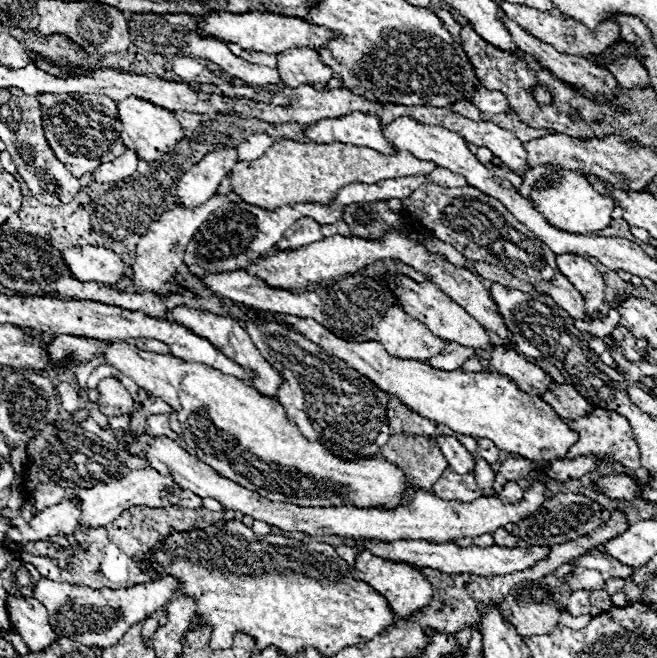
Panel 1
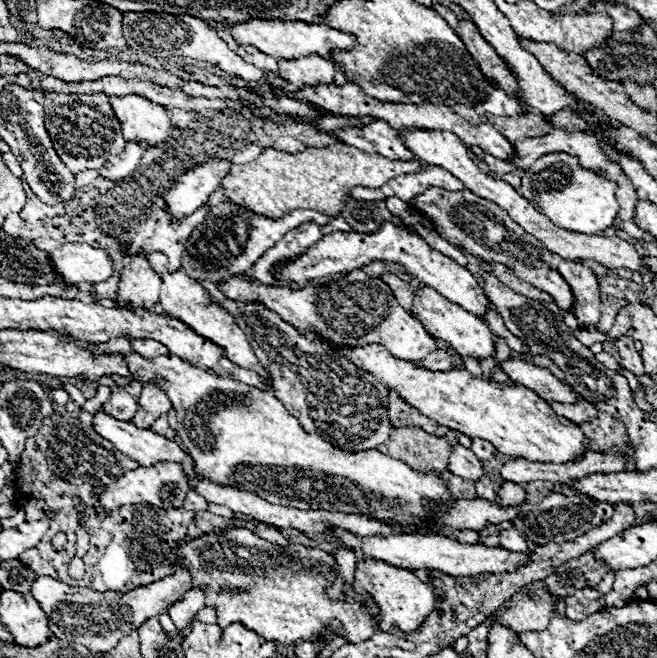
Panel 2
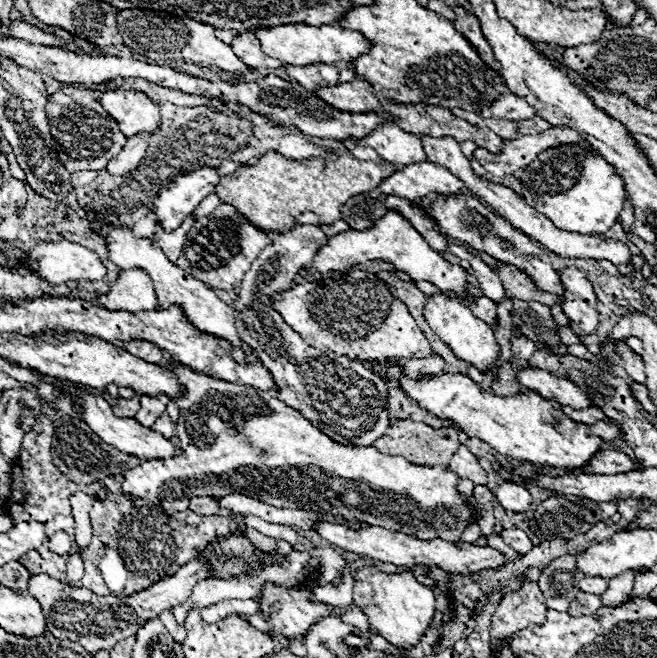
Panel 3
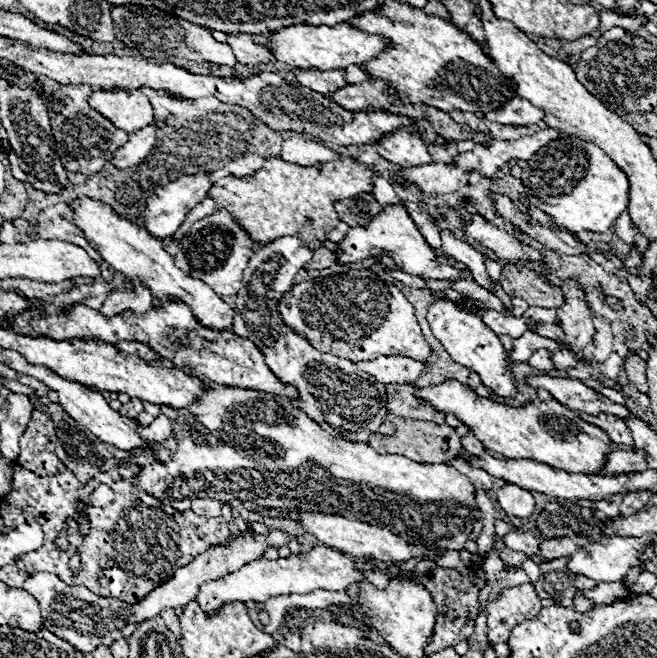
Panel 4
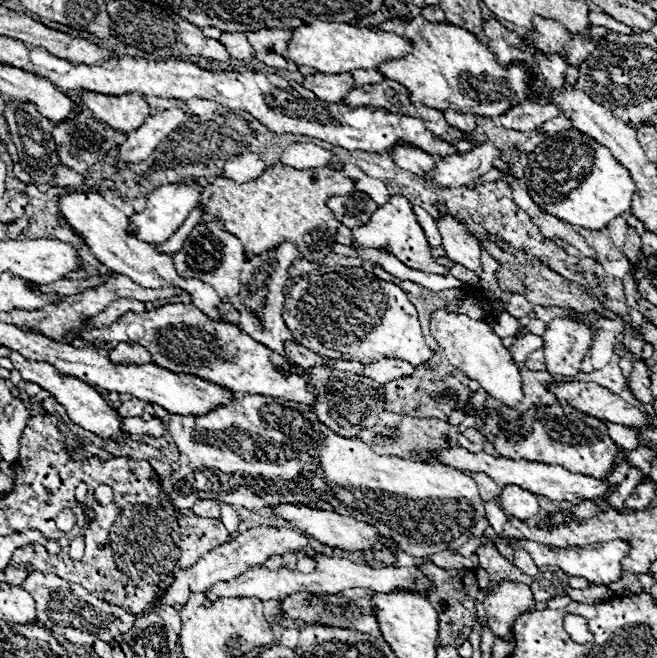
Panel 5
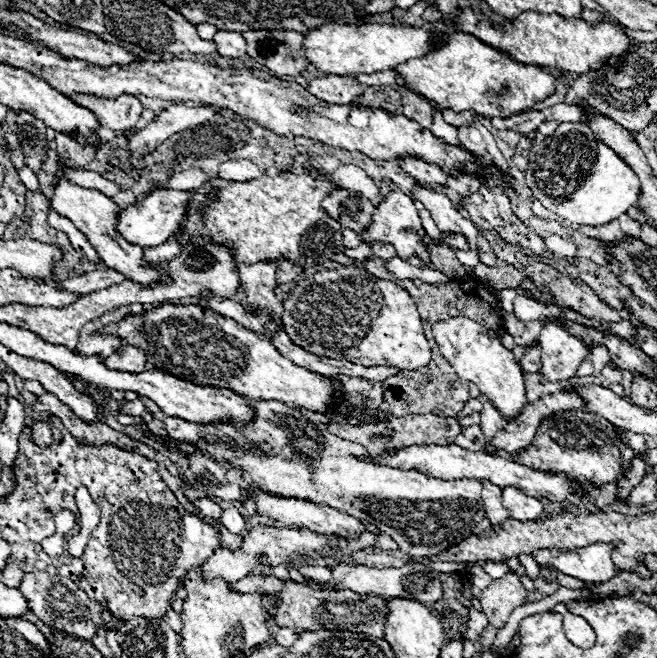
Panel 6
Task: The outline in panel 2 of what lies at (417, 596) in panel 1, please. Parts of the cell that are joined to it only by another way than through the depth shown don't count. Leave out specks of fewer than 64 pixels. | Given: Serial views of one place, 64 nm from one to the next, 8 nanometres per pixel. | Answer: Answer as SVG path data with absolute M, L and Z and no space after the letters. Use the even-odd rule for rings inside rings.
M360 560L356 564L356 578L354 578L354 592L358 602L366 602L368 594L374 604L378 606L378 614L372 618L378 630L390 632L392 628L400 628L404 634L412 634L422 626L422 620L428 618L428 614L434 608L434 594L428 584L424 584L420 578L416 578L410 570L390 566L382 560Z

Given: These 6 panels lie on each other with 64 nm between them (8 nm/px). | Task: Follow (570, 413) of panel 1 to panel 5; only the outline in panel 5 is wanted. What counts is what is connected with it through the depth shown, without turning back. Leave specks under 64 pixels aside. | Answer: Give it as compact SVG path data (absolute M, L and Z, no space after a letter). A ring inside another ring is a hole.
M606 422L608 430L610 430L610 438L620 446L620 448L626 448L626 450L636 450L640 446L640 438L634 430L626 428L626 426L620 426L620 424L612 424L612 422Z

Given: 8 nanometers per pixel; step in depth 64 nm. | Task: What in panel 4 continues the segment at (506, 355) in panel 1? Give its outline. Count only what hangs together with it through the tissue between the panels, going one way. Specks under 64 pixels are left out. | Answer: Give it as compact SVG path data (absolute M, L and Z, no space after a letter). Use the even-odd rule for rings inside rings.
M530 376L528 384L548 390L560 404L576 410L576 412L586 412L586 414L610 414L618 420L626 420L632 416L632 412L608 400L602 392L596 392L588 388L580 380L566 380L566 378L552 378L552 376Z

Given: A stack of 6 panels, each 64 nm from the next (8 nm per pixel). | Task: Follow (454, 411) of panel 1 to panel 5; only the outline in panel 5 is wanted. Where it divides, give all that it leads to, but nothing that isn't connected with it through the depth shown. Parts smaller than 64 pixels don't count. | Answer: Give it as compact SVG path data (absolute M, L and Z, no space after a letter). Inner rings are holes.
M548 406L536 414L534 430L528 434L528 438L522 438L520 442L508 442L506 440L506 426L504 422L492 412L482 420L482 434L494 444L496 452L500 456L512 458L512 460L532 460L532 462L544 462L544 464L560 464L562 468L568 468L568 472L580 472L586 476L594 476L598 480L606 480L614 470L614 460L618 454L616 442L608 434L608 426L594 418L586 416L584 412L572 408L572 406Z

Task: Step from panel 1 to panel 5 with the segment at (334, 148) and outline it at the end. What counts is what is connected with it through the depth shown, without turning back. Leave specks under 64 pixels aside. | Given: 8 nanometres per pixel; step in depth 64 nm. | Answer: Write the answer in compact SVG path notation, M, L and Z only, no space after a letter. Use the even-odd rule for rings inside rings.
M272 166L264 170L264 174L256 180L238 184L230 178L216 178L208 186L204 186L204 192L200 194L200 204L206 208L204 218L200 222L208 220L222 220L224 228L232 232L242 244L244 244L244 254L248 258L260 256L264 252L270 252L272 248L278 248L282 242L292 242L308 262L320 262L324 256L332 254L332 246L336 244L336 232L338 232L338 222L330 208L324 204L330 196L346 196L354 190L354 184L350 178L346 178L340 170L334 168L310 168L310 170L294 170L290 166Z

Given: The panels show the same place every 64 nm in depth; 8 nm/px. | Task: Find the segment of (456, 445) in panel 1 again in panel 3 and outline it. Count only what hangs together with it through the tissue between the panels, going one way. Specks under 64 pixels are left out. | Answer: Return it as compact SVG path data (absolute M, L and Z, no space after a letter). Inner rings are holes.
M460 446L460 450L452 456L448 468L456 470L456 474L460 474L460 478L472 480L476 486L478 486L478 484L482 484L482 486L488 484L486 472L484 472L482 466L478 464L478 460L466 450L466 446Z

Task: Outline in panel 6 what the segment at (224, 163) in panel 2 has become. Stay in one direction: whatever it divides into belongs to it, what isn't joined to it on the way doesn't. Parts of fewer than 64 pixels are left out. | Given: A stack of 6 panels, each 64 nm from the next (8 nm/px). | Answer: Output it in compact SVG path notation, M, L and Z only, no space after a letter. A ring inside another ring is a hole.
M162 188L162 190L154 190L146 194L144 200L134 202L128 208L120 208L118 220L116 220L118 234L136 246L156 246L156 244L166 242L170 236L176 234L176 228L184 220L184 210L190 200L190 194L192 192Z

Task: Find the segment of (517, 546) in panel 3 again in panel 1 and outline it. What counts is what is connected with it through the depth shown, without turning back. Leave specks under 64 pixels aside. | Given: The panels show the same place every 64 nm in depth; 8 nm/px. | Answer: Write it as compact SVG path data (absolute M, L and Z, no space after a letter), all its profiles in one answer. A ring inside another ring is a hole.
M498 528L492 536L494 536L494 542L500 544L500 546L506 546L506 548L516 548L516 546L518 546L516 536L512 536L512 534L510 534L508 530L504 530L504 528Z

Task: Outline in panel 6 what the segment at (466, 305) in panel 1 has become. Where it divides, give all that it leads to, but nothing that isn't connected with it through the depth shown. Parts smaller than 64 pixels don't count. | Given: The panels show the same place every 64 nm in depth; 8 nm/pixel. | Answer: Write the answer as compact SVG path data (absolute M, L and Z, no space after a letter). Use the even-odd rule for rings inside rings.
M394 190L394 192L388 192L386 198L376 206L372 224L360 238L368 242L390 242L396 248L400 258L406 260L412 254L418 254L426 264L430 264L430 254L426 252L426 246L422 244L422 236L424 236L424 228L422 228L422 220L414 200L400 190Z

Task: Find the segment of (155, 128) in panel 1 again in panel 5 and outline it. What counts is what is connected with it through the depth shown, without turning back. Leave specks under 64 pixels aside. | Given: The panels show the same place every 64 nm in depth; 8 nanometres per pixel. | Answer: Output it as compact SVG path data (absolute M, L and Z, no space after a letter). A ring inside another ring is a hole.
M84 92L84 96L80 98L82 98L82 104L88 106L98 120L104 120L104 124L108 124L114 130L134 132L150 116L148 104L136 92L128 92L122 96Z

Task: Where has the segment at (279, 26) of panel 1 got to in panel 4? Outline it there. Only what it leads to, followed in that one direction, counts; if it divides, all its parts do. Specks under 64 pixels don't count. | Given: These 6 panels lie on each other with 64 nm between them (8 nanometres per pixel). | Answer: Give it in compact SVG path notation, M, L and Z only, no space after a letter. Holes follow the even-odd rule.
M346 22L334 24L334 26L308 26L308 24L298 24L290 28L280 28L272 36L274 40L274 56L278 62L290 64L294 68L316 68L316 70L346 70L346 66L362 66L364 62L376 58L390 40L382 36L372 36L364 34L358 28L348 26Z

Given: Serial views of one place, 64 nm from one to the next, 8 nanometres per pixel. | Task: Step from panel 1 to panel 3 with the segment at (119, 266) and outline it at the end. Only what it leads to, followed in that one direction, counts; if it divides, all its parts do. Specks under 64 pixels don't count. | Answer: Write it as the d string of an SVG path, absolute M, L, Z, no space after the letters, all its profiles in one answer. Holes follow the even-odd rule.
M74 242L36 244L26 250L26 264L40 278L62 284L68 280L102 280L106 268L88 248Z

